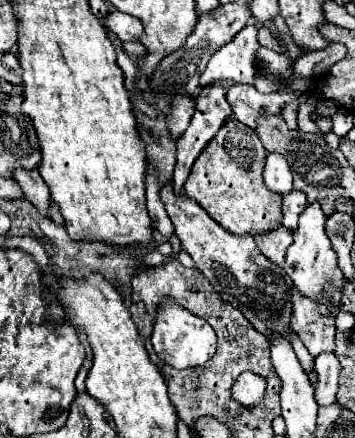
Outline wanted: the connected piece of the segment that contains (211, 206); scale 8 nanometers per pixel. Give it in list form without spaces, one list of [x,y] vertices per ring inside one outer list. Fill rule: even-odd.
[[[231,119],[213,137],[209,147],[195,161],[189,179],[185,181],[185,195],[197,201],[211,219],[215,219],[231,235],[263,235],[281,225],[281,195],[267,189],[263,181],[263,165],[267,151],[257,133],[237,119]]]

